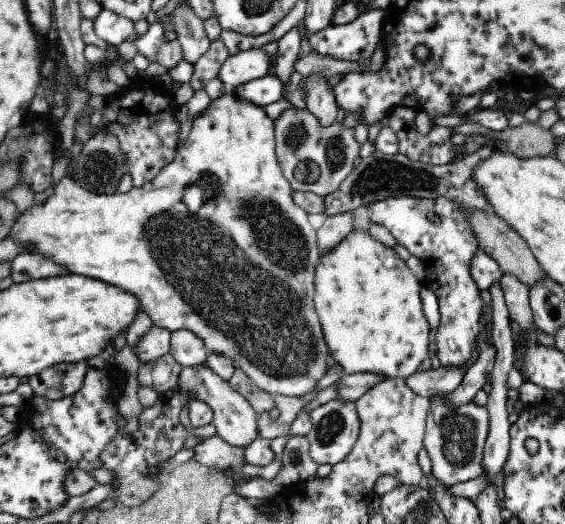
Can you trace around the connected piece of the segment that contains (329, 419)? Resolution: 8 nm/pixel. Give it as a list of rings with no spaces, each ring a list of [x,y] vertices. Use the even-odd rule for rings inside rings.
[[[330,400],[310,412],[312,429],[307,433],[311,460],[318,465],[334,465],[342,461],[354,447],[360,433],[360,418],[355,402]]]

